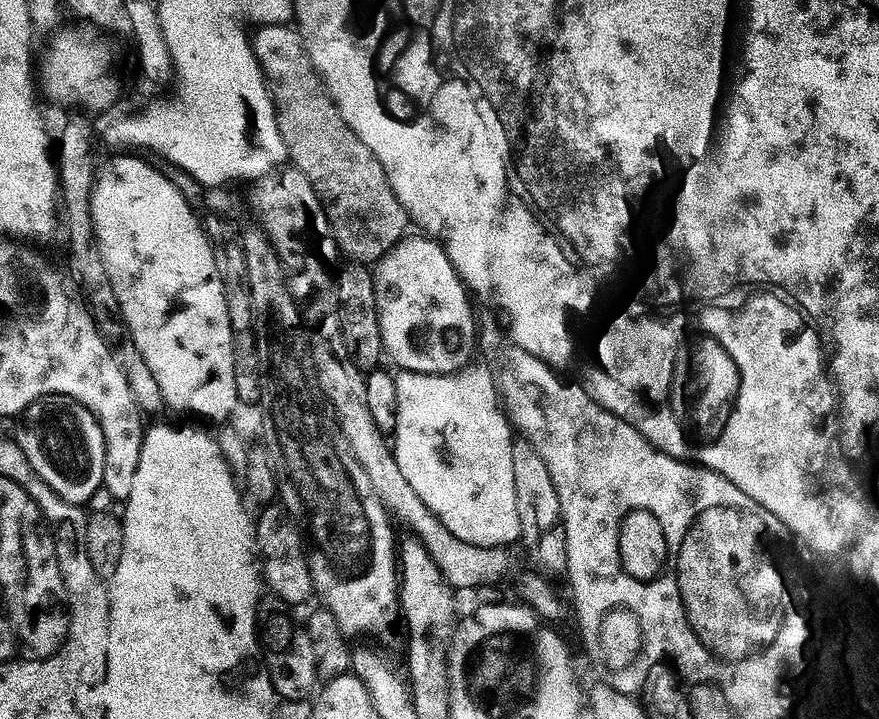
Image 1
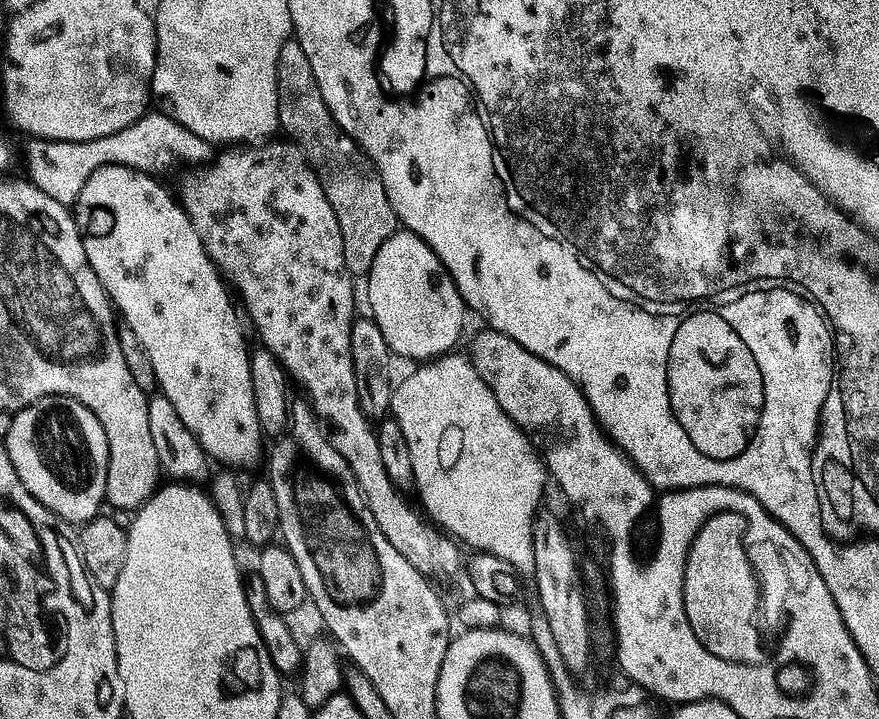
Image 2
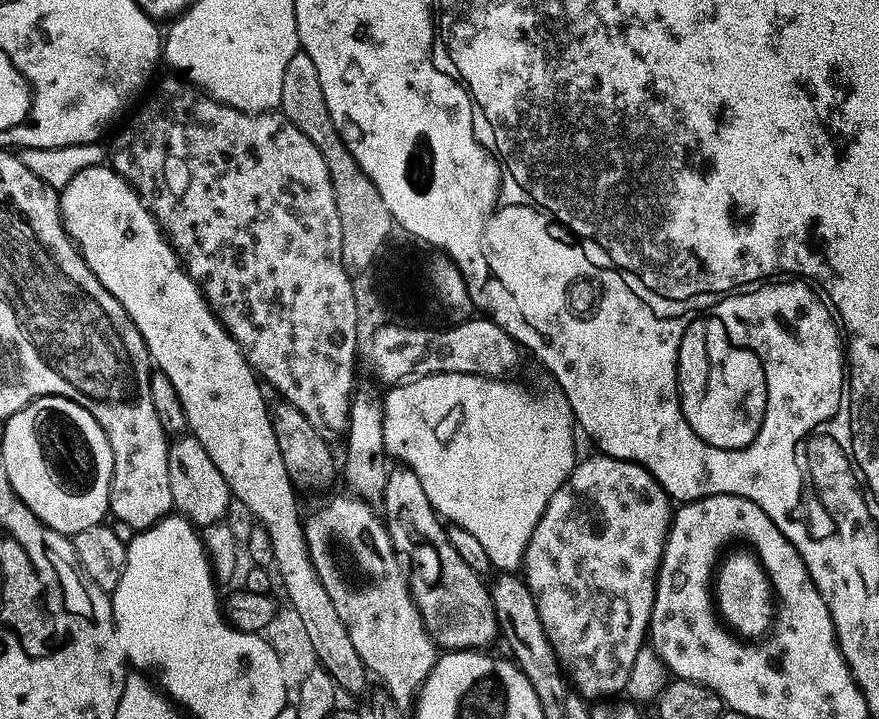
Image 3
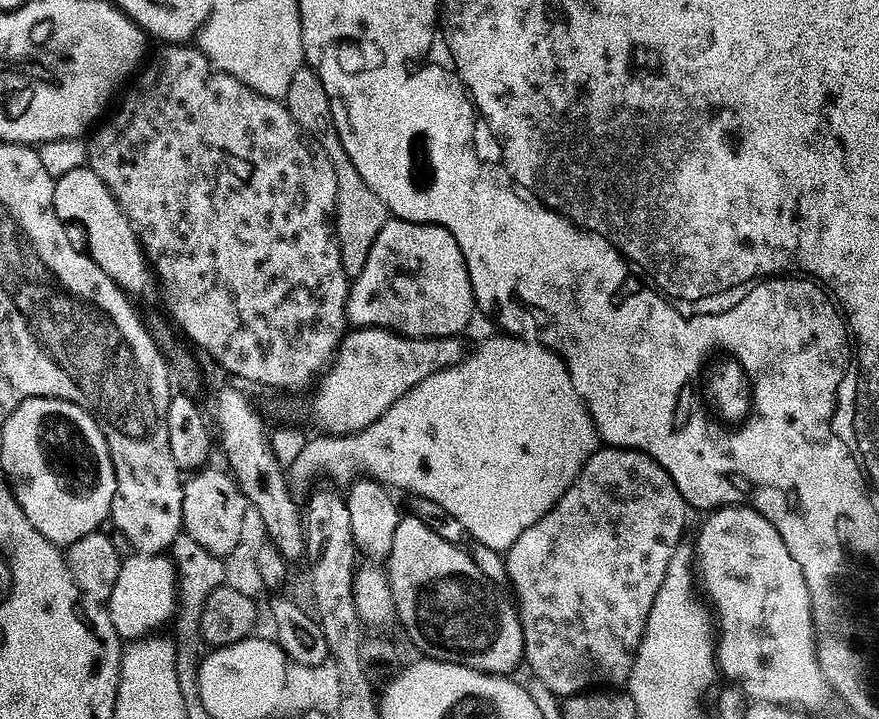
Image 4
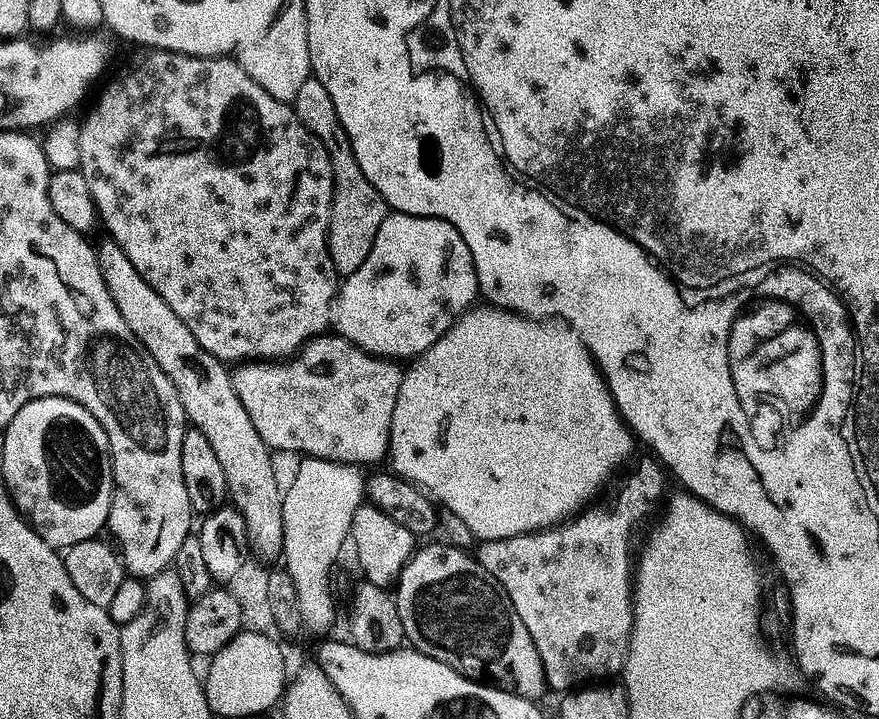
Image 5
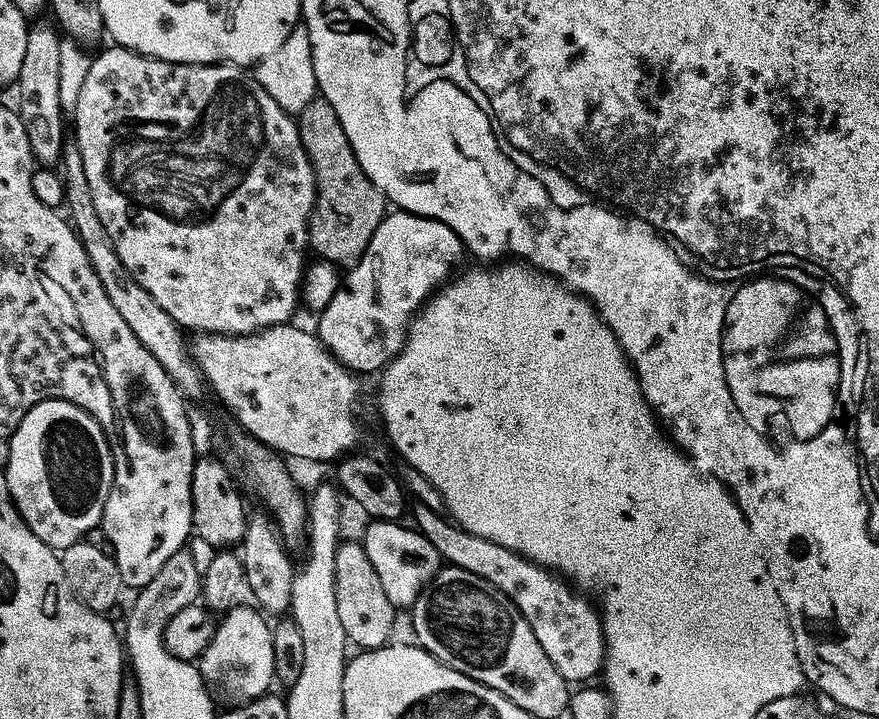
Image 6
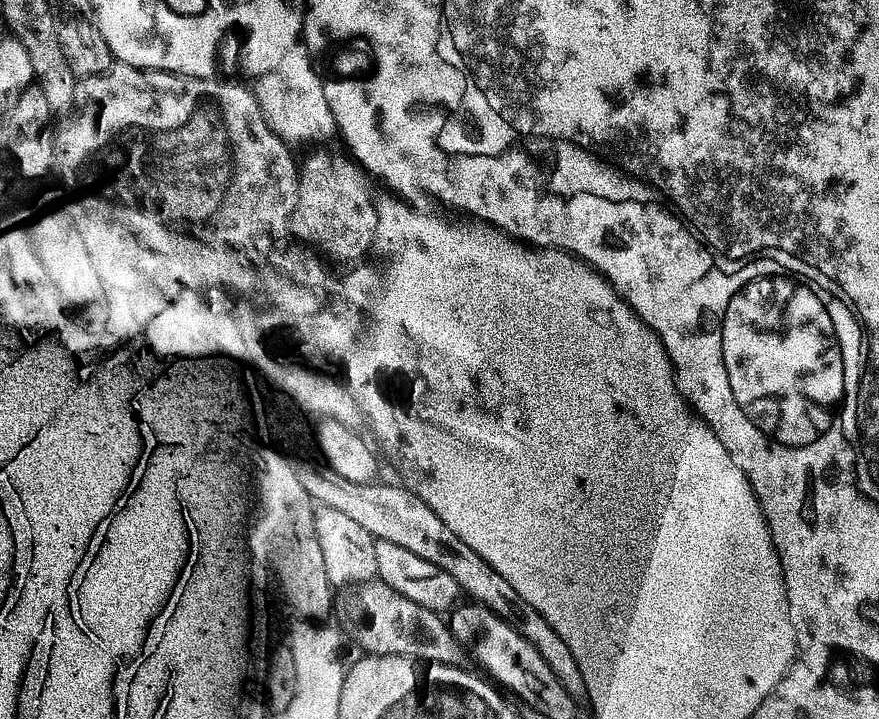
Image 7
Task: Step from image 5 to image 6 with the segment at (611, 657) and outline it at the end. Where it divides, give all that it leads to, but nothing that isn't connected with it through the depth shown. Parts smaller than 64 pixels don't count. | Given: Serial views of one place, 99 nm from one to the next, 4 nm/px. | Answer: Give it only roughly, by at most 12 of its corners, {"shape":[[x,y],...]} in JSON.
{"shape":[[467,527],[427,533],[445,565],[502,590],[572,686],[608,657],[597,605]]}

